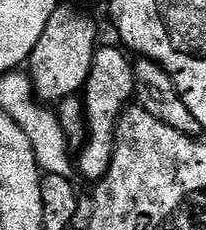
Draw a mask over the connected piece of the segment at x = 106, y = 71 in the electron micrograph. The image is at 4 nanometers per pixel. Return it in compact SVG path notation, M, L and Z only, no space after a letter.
M122 47L95 49L92 69L89 70L87 84L81 91L83 104L87 107L87 141L77 152L77 172L90 182L103 179L111 169L115 153L115 126L120 116L127 111L135 94L135 70L132 61L127 61L128 53Z

